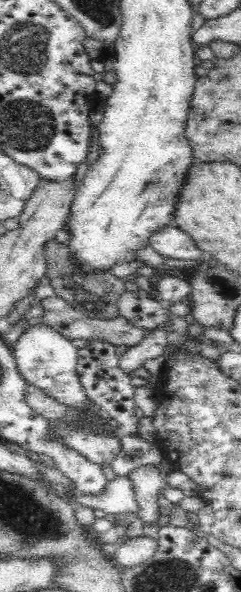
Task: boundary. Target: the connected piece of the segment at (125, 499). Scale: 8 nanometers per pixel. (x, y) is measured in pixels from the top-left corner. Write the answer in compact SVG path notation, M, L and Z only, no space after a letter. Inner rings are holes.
M118 477L108 481L106 489L98 497L86 497L75 491L71 495L74 506L84 506L93 510L102 510L106 514L125 514L128 520L138 518L138 503L135 499L134 482L130 477Z

